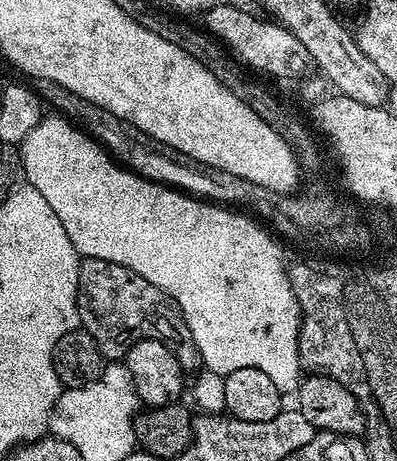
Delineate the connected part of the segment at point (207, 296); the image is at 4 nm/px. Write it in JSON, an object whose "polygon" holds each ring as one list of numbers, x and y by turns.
{"polygon":[[64,117,53,118,57,119,42,118,41,122,35,125,35,129,31,129,31,133,27,133,27,137,19,144,21,170,24,182,28,186,39,189,39,193,43,193,43,197,47,201,47,205,51,205,55,217,59,217,59,225,63,225,63,229,67,229,67,237,71,237,71,245,76,249,78,256,87,259,102,259,103,261,111,261,115,265,123,265,127,269,139,273,139,277,144,279,154,281,185,279,186,308,184,307,184,310,186,312,205,311,206,345,209,347,233,347,232,369,247,369,248,367,259,369,261,372,267,373,267,377,271,377,272,383,275,384,275,389,284,392,287,387,285,384,285,371,300,372,302,370,301,362,299,361,299,345,297,344,299,341,299,329,301,328,301,310,289,280,287,263,281,260,281,251,277,248,276,241,268,235,270,232,256,218,250,217,248,214,246,214,247,216,240,215,237,209,230,209,228,206,218,205,216,202,206,201,201,197,194,197,192,194,180,189,174,189,172,186,160,181,146,179,144,175,139,175,132,169,126,169,120,162,114,161,110,152,102,144,98,143,96,139,86,134,80,126,74,125]]}

